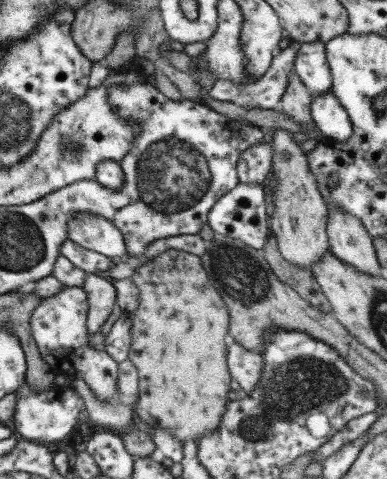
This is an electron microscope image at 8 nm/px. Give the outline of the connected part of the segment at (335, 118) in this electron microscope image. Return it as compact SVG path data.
M332 92L314 98L310 104L310 114L326 142L346 142L352 136L350 116L336 102Z

